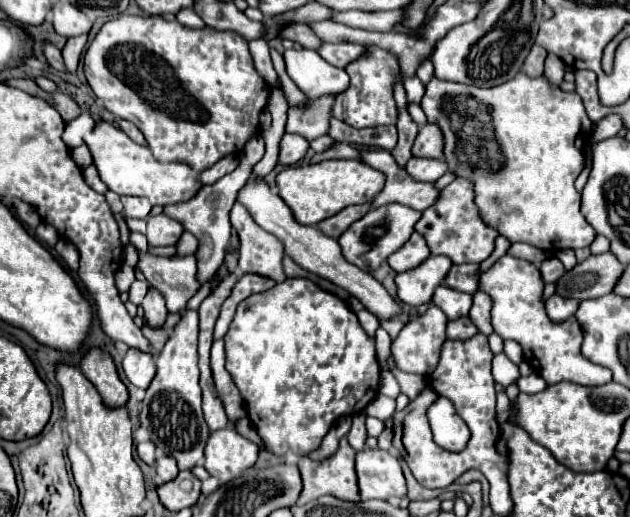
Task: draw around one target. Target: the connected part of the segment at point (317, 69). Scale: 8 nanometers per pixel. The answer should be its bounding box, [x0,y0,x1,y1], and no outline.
[284,49,348,99]

